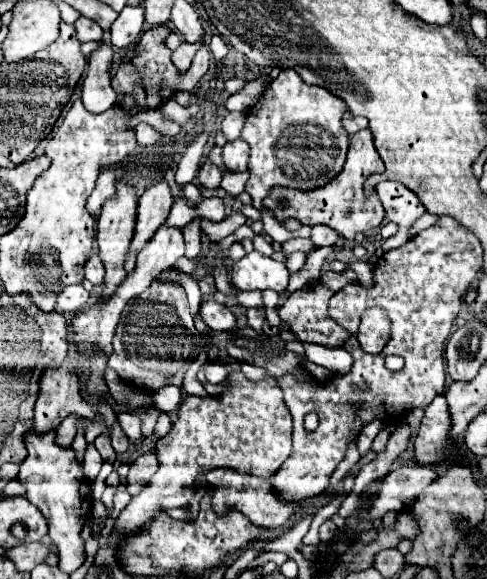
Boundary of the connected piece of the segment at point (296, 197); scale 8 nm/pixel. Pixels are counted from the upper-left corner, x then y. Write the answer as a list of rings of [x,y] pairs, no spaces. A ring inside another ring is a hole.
[[[366,128],[366,130],[356,132],[350,138],[346,166],[334,180],[330,180],[320,190],[310,190],[310,192],[298,192],[298,190],[292,190],[292,188],[274,188],[270,192],[270,196],[264,198],[264,206],[274,212],[278,222],[282,222],[286,218],[296,218],[302,224],[310,224],[310,226],[326,224],[326,226],[334,228],[338,234],[342,234],[344,238],[354,240],[354,236],[358,232],[366,234],[372,228],[380,226],[382,220],[384,220],[384,208],[382,208],[380,200],[376,198],[376,194],[372,194],[370,198],[364,196],[364,180],[374,172],[384,172],[384,162],[382,162],[380,154],[374,146],[374,136]],[[280,194],[288,196],[288,208],[280,204],[280,200],[278,200]]]

